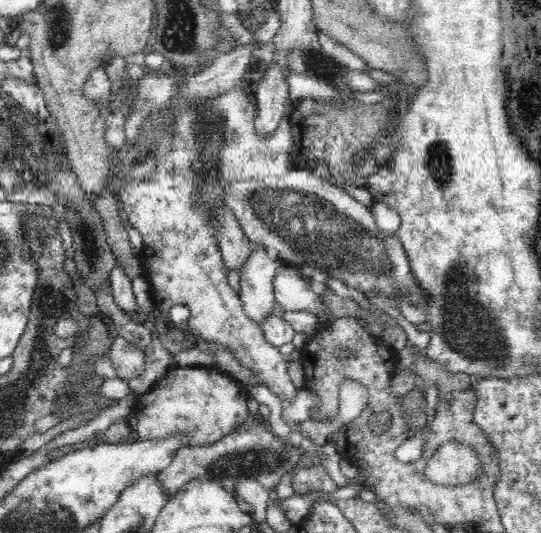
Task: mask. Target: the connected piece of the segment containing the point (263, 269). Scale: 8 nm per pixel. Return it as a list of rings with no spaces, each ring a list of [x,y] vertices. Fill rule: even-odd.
[[[251,243],[250,255],[238,269],[239,293],[244,311],[248,317],[262,325],[270,309],[274,307],[274,278],[279,260],[268,255],[261,243]]]

